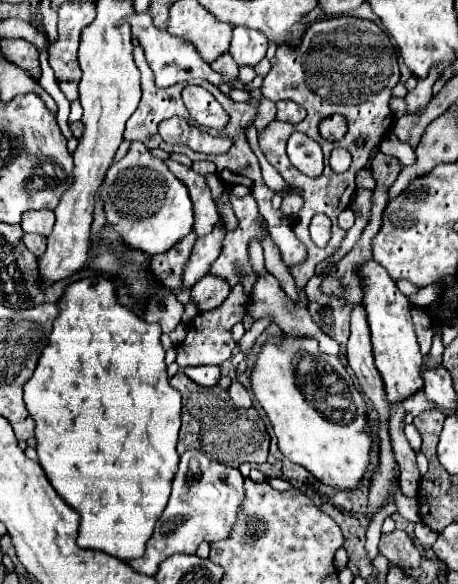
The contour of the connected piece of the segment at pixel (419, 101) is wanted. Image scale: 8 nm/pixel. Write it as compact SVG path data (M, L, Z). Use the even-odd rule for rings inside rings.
M432 67L432 71L428 73L428 77L426 79L420 79L418 85L406 95L408 113L414 113L414 111L422 109L432 99L432 85L438 81L438 77L440 77L438 67Z

